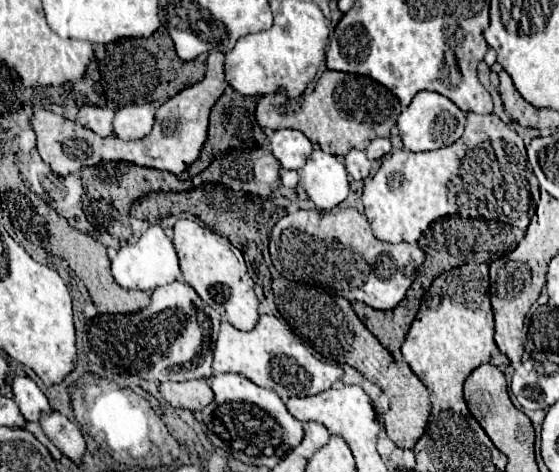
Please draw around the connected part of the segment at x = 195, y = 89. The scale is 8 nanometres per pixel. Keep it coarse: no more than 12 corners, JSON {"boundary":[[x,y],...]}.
{"boundary":[[225,55],[159,107],[137,141],[99,137],[51,111],[33,117],[53,173],[129,161],[183,173],[201,153],[223,95]]}

